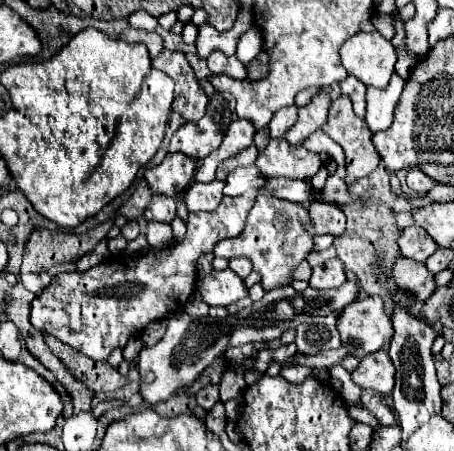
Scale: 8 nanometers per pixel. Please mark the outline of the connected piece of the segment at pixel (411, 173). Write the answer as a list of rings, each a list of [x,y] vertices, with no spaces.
[[[418,167],[408,169],[406,183],[408,183],[410,191],[414,191],[414,193],[426,193],[426,191],[430,191],[430,189],[436,185],[436,181],[432,181],[432,179],[430,179],[426,173],[422,173]]]

